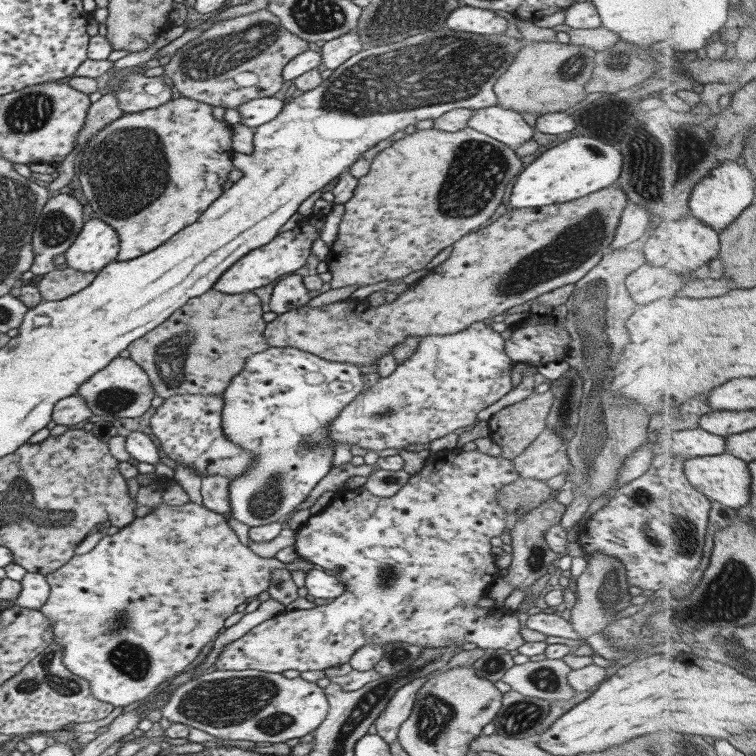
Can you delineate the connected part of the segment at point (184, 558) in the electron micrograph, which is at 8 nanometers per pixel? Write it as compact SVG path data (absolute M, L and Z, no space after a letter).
M191 501L179 506L159 503L153 506L147 515L135 517L127 526L119 528L116 534L103 536L89 552L73 555L57 570L44 575L49 585L49 594L38 611L43 613L43 616L47 617L51 623L53 641L63 647L63 658L61 658L63 665L73 672L73 675L87 680L89 691L97 700L110 704L112 707L123 707L150 697L176 675L194 665L201 658L199 652L202 652L204 646L211 645L217 632L223 628L223 620L236 612L235 608L247 598L253 598L260 592L265 592L267 584L271 582L271 572L277 568L284 569L285 563L275 557L262 558L253 554L248 547L238 542L238 537L223 517L207 510L203 505Z

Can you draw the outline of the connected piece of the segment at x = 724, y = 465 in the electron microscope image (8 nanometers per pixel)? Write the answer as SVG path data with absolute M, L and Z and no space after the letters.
M733 453L698 456L686 461L686 476L699 492L712 502L720 502L725 506L737 509L751 500L751 484L753 482L750 464Z

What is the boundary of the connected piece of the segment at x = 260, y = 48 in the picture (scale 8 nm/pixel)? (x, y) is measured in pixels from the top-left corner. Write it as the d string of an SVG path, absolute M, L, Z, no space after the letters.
M266 8L259 9L237 18L219 20L211 28L203 30L201 36L185 42L181 48L175 50L169 62L163 66L162 76L167 76L171 80L171 85L181 97L211 106L234 109L254 98L265 98L275 94L283 86L283 77L281 77L283 66L307 49L307 41L285 30L279 24L279 19Z

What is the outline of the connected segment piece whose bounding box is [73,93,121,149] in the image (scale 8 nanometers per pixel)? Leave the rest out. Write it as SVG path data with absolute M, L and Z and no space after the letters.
M113 93L101 95L97 101L89 104L83 128L77 132L73 149L82 148L99 129L109 122L113 122L119 116L121 116L121 109L117 105L117 97Z

